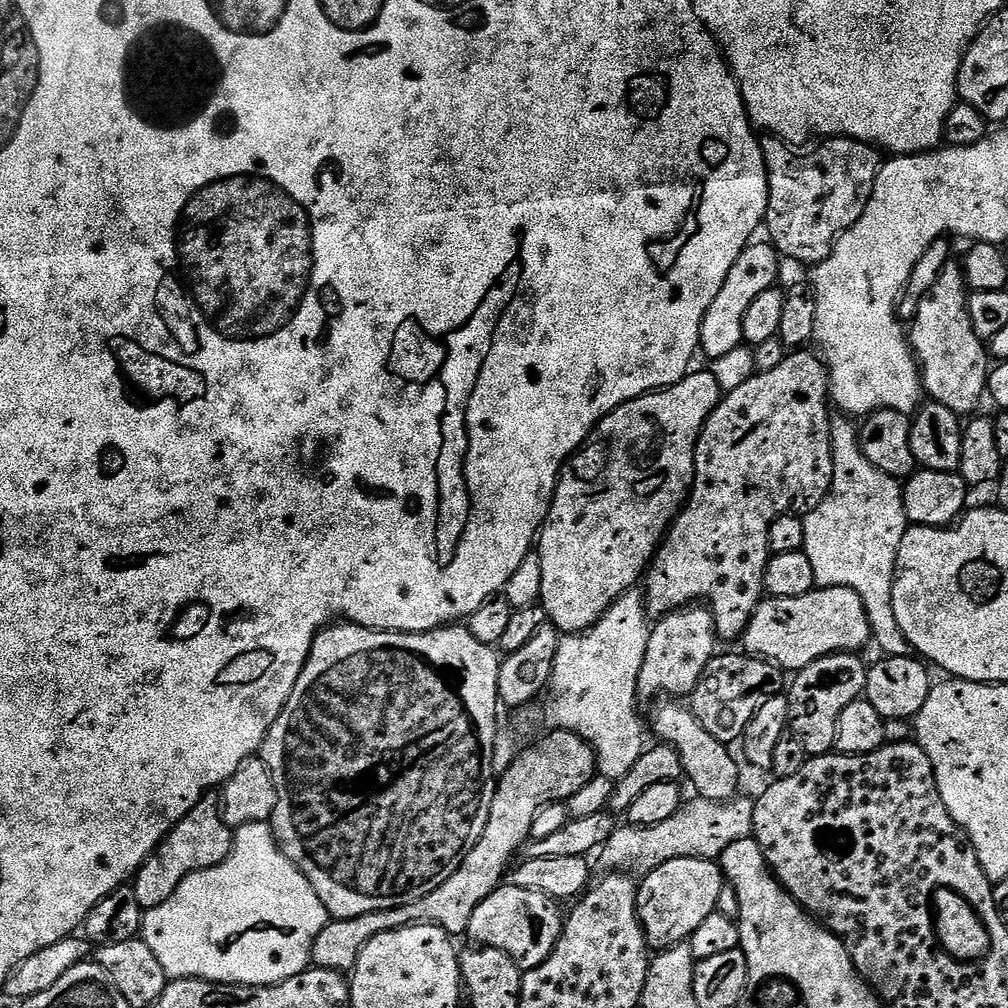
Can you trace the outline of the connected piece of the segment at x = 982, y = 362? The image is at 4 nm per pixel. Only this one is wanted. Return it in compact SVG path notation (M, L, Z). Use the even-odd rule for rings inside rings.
M949 262L938 274L938 282L930 294L922 298L918 314L910 322L910 343L920 366L925 393L935 403L958 414L975 413L976 403L985 399L990 371L990 352L985 341L978 338L968 313L970 289L959 263Z

